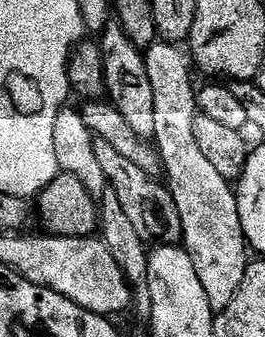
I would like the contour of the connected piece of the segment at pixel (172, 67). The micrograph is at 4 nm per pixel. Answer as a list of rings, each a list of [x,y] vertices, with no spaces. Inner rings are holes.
[[[156,42],[146,49],[145,55],[149,83],[153,86],[153,114],[157,125],[153,143],[163,159],[165,183],[171,189],[173,202],[177,202],[177,214],[181,214],[183,226],[181,244],[187,249],[189,258],[193,258],[193,270],[197,270],[197,278],[201,278],[201,287],[209,298],[212,312],[218,314],[227,309],[229,302],[233,302],[233,294],[241,290],[241,282],[245,278],[249,263],[249,257],[247,257],[249,245],[245,230],[241,226],[239,198],[232,181],[225,179],[209,163],[209,158],[205,158],[204,152],[197,147],[197,137],[193,135],[193,122],[197,115],[197,84],[191,81],[193,68],[184,49],[178,44]]]

